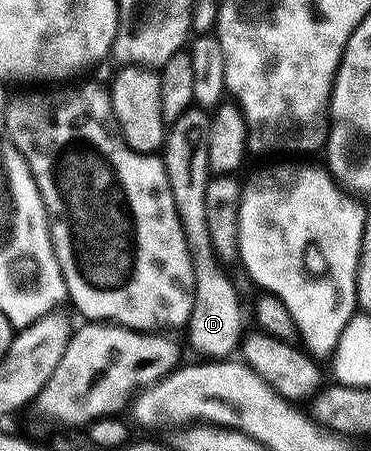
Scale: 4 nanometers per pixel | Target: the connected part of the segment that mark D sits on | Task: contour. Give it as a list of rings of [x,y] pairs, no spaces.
[[[191,107],[168,129],[163,145],[163,159],[167,170],[167,182],[171,182],[171,198],[175,198],[175,210],[183,226],[187,250],[191,254],[191,266],[195,274],[195,290],[191,318],[187,325],[189,344],[205,360],[224,360],[238,351],[243,339],[241,332],[241,296],[233,285],[233,280],[224,272],[222,261],[217,259],[211,246],[211,230],[207,230],[207,186],[211,179],[209,171],[209,118],[204,108]]]

